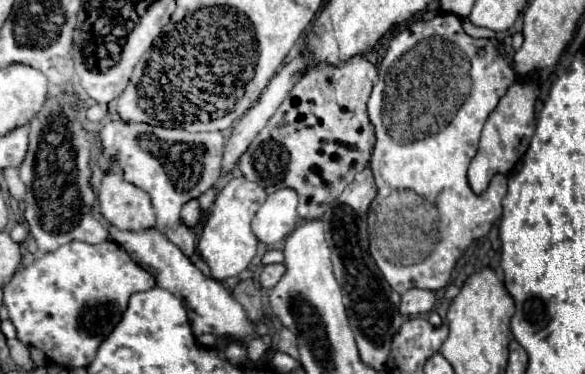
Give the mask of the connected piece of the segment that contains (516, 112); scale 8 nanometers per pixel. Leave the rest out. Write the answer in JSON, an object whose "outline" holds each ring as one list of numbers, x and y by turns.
{"outline":[[537,75,531,77,517,77,515,83,507,89,507,93,499,99,495,111,487,117,487,123,481,133,479,153,473,157,469,165,469,185,471,189,481,195,487,191,489,181,495,173,508,176,513,167,527,151,527,143,531,141,531,135,535,133,535,101,539,95,541,83]]}

